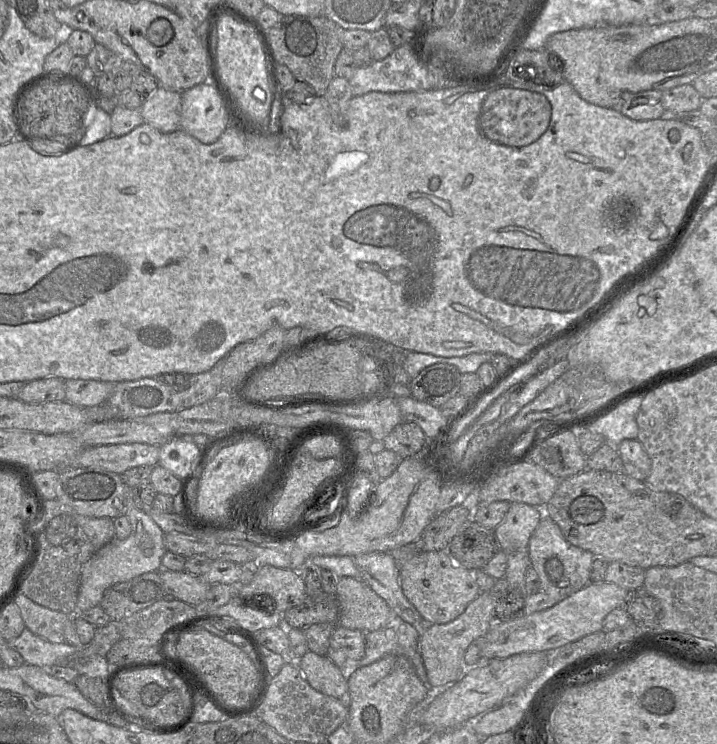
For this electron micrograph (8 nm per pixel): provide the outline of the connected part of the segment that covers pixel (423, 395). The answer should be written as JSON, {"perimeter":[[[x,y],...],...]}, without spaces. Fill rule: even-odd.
{"perimeter":[[[437,363],[424,368],[411,381],[411,396],[440,407],[460,392],[460,371],[453,365]]]}

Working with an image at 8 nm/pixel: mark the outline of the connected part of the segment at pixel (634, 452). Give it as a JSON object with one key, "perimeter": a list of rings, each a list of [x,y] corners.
{"perimeter":[[[625,439],[617,446],[623,461],[623,472],[628,476],[645,482],[650,474],[651,460],[637,439]]]}

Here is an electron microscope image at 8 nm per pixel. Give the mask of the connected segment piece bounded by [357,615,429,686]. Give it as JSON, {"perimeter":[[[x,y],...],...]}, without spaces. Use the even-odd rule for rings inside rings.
{"perimeter":[[[393,615],[384,627],[365,633],[365,654],[357,665],[372,664],[390,654],[403,655],[410,660],[423,684],[425,686],[429,685],[422,659],[415,651],[420,633],[420,627],[405,622],[397,615]]]}

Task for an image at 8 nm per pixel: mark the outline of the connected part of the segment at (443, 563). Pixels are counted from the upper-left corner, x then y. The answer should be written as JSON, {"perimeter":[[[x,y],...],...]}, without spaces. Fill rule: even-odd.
{"perimeter":[[[447,551],[417,553],[400,563],[400,585],[405,597],[426,624],[446,624],[462,614],[481,592],[474,572],[454,562]]]}

